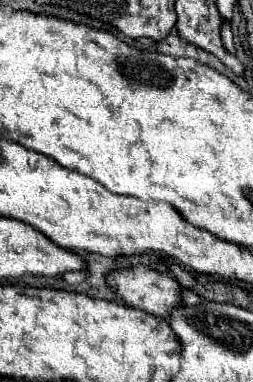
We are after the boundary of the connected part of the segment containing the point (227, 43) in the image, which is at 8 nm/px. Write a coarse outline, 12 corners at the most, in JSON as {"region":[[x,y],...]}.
{"region":[[222,18],[222,44],[228,54],[236,54],[230,22]]}

